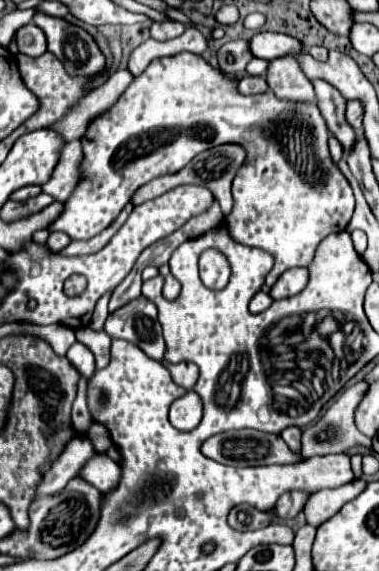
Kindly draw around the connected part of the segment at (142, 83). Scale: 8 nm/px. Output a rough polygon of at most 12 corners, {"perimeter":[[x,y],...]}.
{"perimeter":[[156,58],[82,136],[48,230],[88,240],[204,148],[246,160],[224,216],[272,286],[346,230],[314,102]]}

